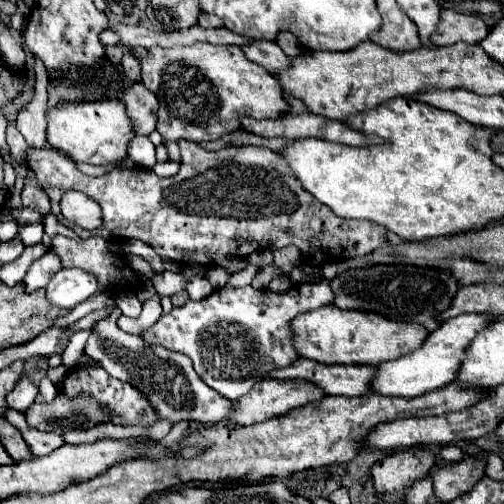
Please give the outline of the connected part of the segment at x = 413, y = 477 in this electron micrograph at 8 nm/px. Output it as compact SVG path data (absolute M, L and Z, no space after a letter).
M424 448L398 450L372 466L374 490L376 494L406 496L408 488L412 488L416 480L426 478L432 466L434 454Z

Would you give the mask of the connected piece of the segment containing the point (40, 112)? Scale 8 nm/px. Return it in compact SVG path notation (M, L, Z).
M36 57L34 70L36 76L34 96L28 102L26 110L18 112L16 128L26 138L28 146L44 148L44 146L48 146L48 142L46 142L46 110L48 110L48 106L46 106L46 68L43 62Z

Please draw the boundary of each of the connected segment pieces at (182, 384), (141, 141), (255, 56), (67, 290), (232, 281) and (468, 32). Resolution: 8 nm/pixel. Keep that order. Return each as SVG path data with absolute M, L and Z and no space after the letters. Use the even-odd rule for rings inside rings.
M112 306L112 312L108 316L104 316L102 320L98 320L92 326L90 338L86 342L86 354L96 360L108 374L112 374L114 378L132 384L132 388L140 390L148 402L152 404L152 408L156 410L160 420L168 420L172 424L176 422L190 422L190 420L198 420L198 422L220 422L224 420L224 416L228 414L228 404L232 404L230 400L226 400L224 396L220 396L218 392L214 392L212 388L208 388L200 376L196 376L194 368L192 368L192 360L188 360L188 356L166 350L160 344L150 344L146 342L142 336L124 332L118 326L118 318L120 318L120 308Z
M136 136L128 146L128 158L136 162L140 168L152 168L156 164L154 144L144 136Z
M252 40L250 44L242 46L242 52L248 56L248 60L260 64L268 72L282 72L288 68L288 56L280 50L276 42L268 40Z
M80 268L58 270L48 286L46 298L56 308L74 308L96 292L96 278Z
M248 264L248 266L242 272L231 275L227 286L237 288L250 285L258 271L259 268L257 266Z
M442 10L440 24L436 30L436 36L432 40L446 42L444 46L452 46L456 42L470 42L476 44L484 40L488 34L488 26L480 16L468 14L468 12L456 12L456 10Z

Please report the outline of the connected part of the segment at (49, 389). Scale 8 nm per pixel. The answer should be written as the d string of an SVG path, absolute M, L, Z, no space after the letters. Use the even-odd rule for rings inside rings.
M44 376L44 378L40 380L40 386L38 386L38 388L40 388L40 394L44 396L44 402L52 402L52 400L56 398L56 394L58 394L58 392L56 392L56 384L54 384L48 376Z

